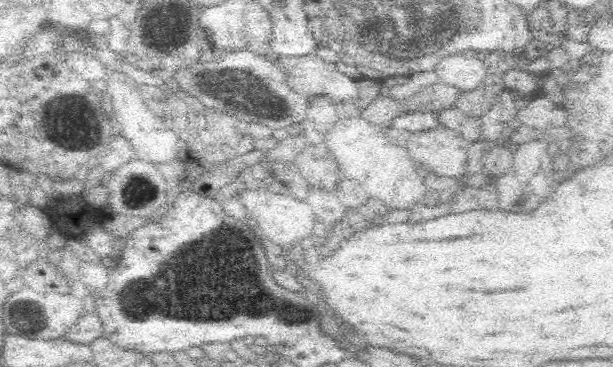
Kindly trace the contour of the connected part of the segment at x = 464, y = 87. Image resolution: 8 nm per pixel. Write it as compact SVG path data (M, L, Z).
M472 54L451 55L440 59L434 67L438 76L443 80L449 80L451 86L459 88L461 92L469 92L469 82L473 80L487 80L488 67L483 58L473 58Z

